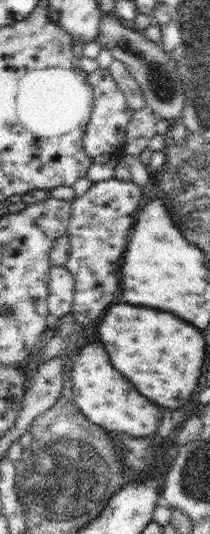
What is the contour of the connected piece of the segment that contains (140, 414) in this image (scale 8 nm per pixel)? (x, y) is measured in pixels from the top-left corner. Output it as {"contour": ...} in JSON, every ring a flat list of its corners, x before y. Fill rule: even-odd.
{"contour":[[92,342,75,353,77,360,72,367,71,382,74,402,81,414,85,414,93,424,103,426,109,432,143,438,152,436,161,424,161,410,149,398,141,396,135,386,125,380,109,362,103,344]]}

